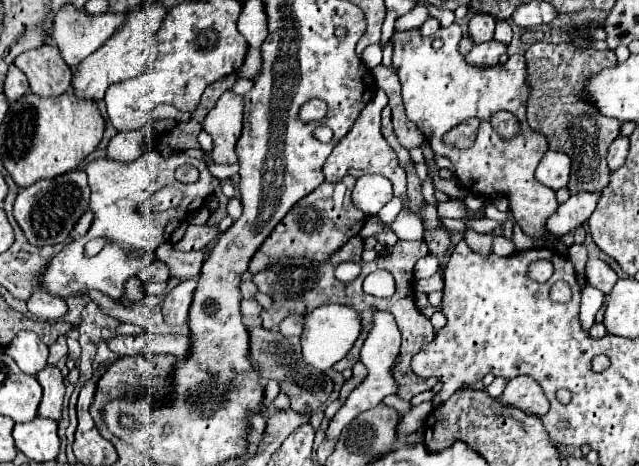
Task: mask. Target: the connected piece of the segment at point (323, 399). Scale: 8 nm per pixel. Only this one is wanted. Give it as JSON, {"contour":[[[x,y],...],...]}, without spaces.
{"contour":[[[251,327],[249,329],[249,359],[253,367],[259,371],[261,379],[275,379],[291,401],[291,409],[297,413],[311,413],[327,403],[329,393],[333,391],[333,383],[325,373],[311,369],[301,359],[301,343],[299,337],[283,337],[277,329]]]}

